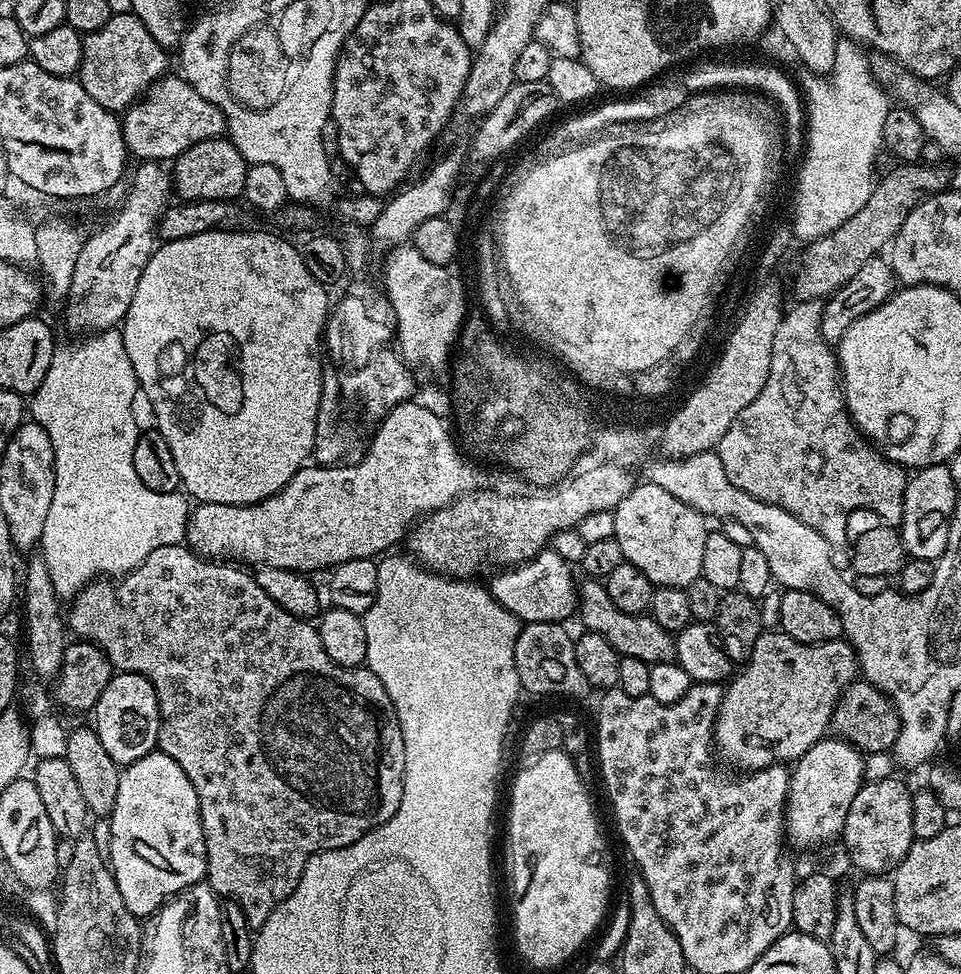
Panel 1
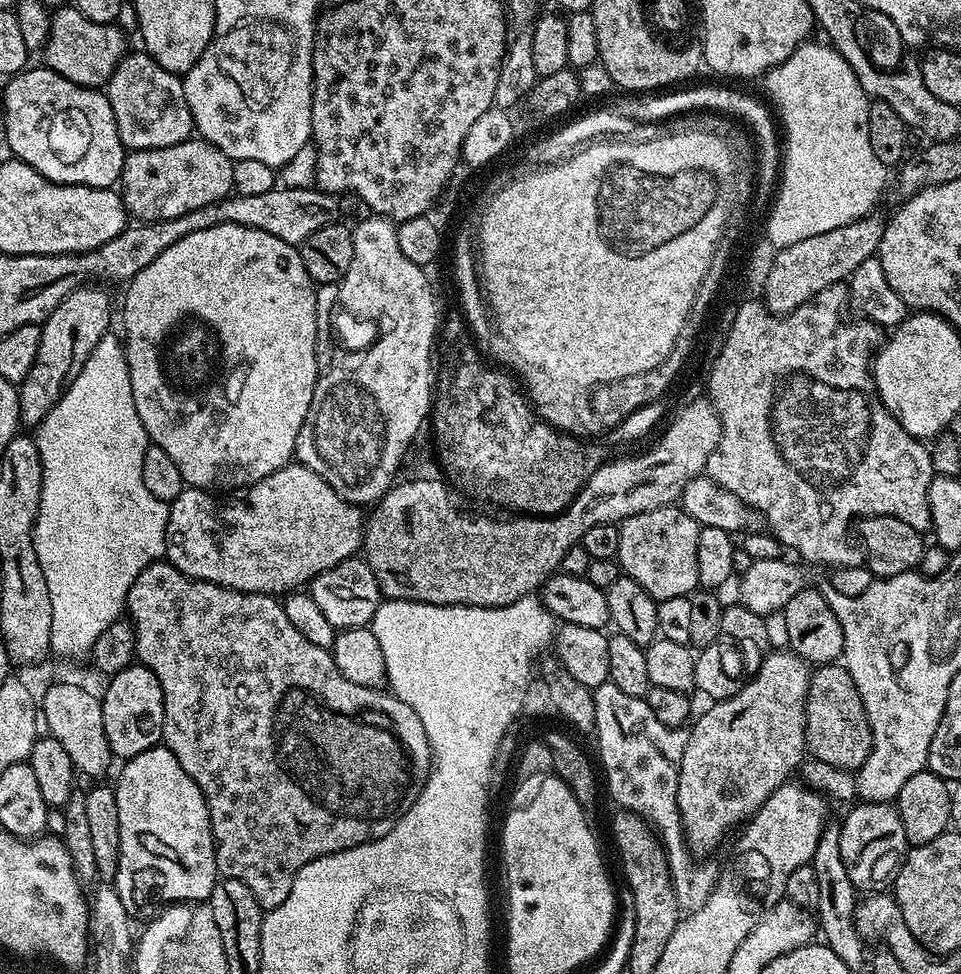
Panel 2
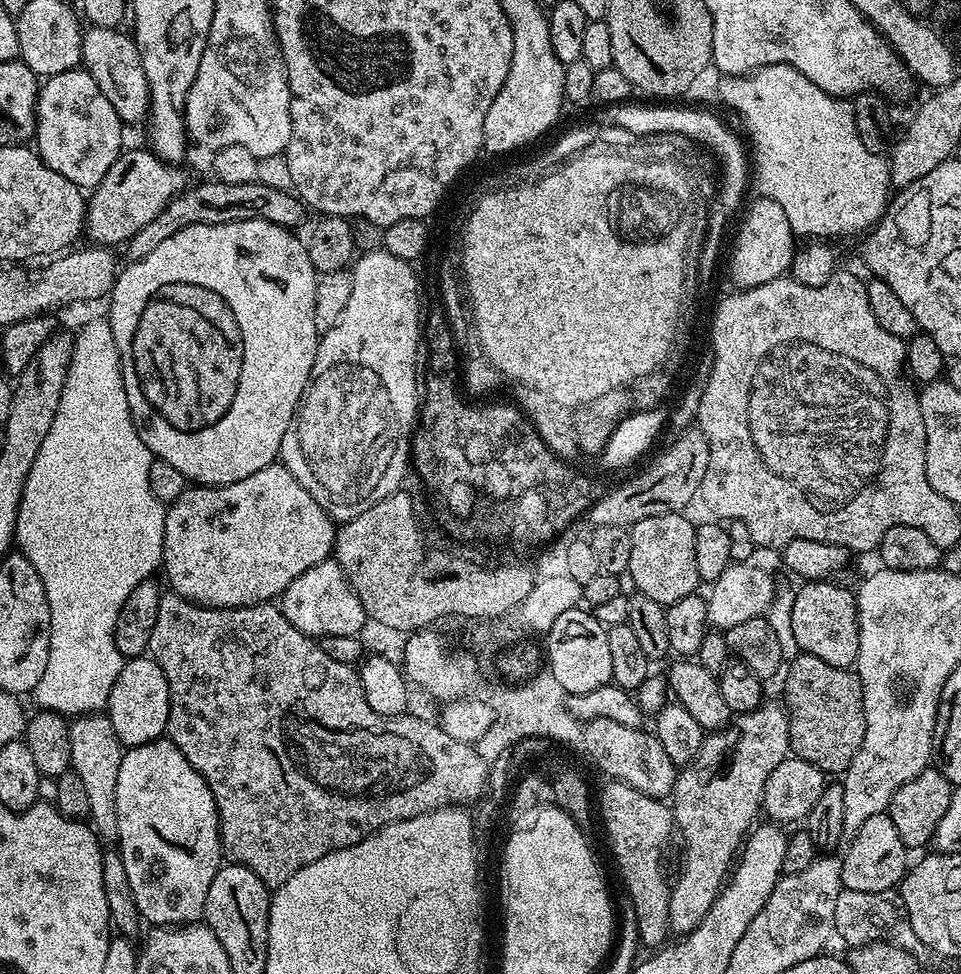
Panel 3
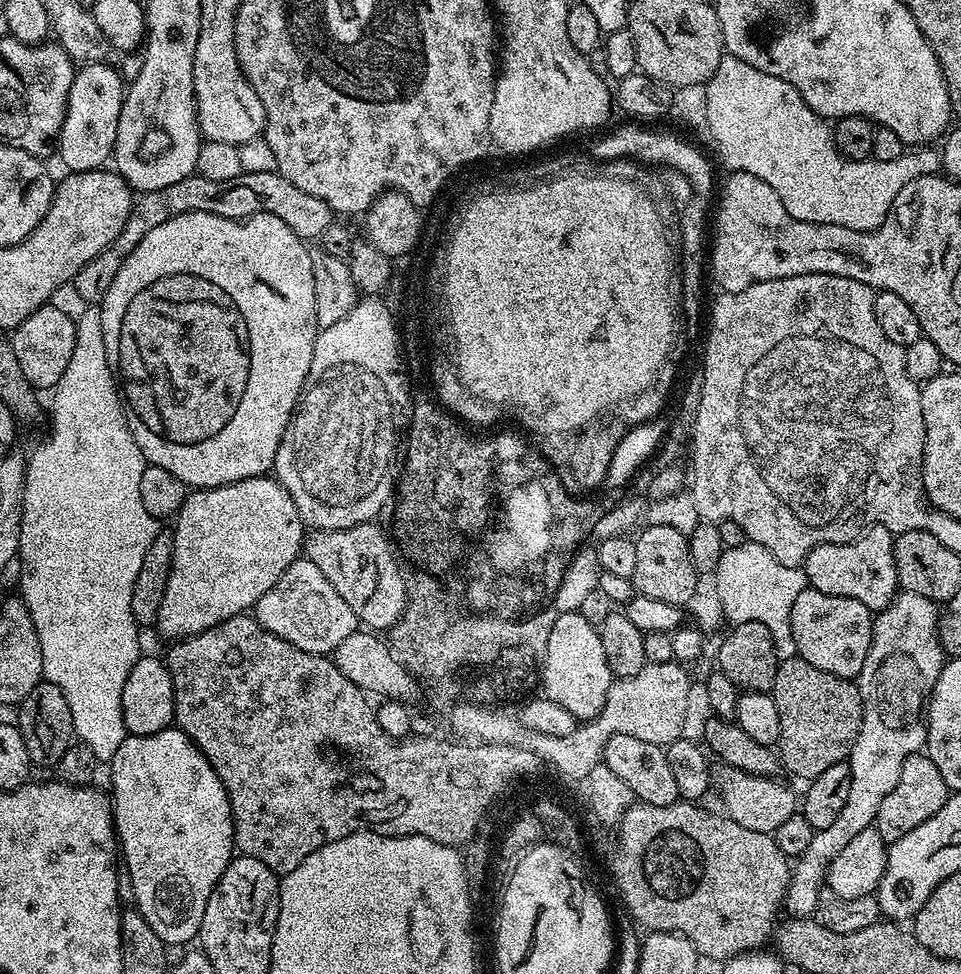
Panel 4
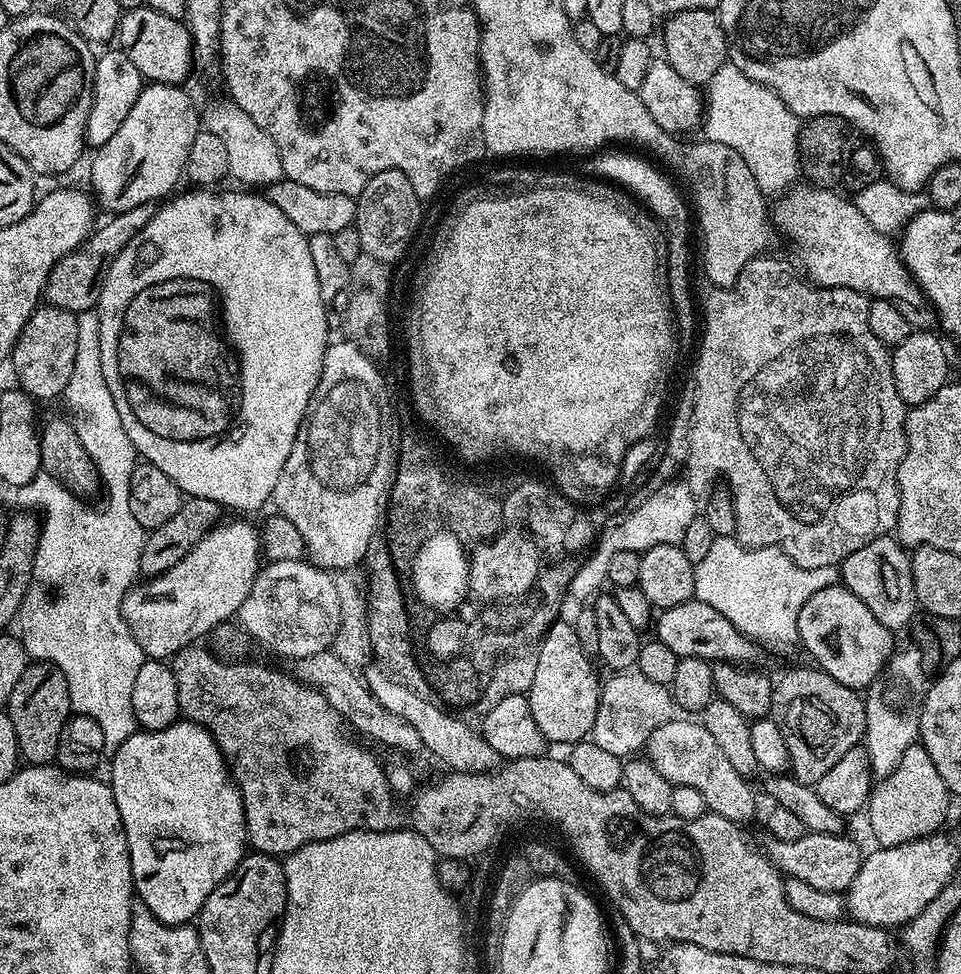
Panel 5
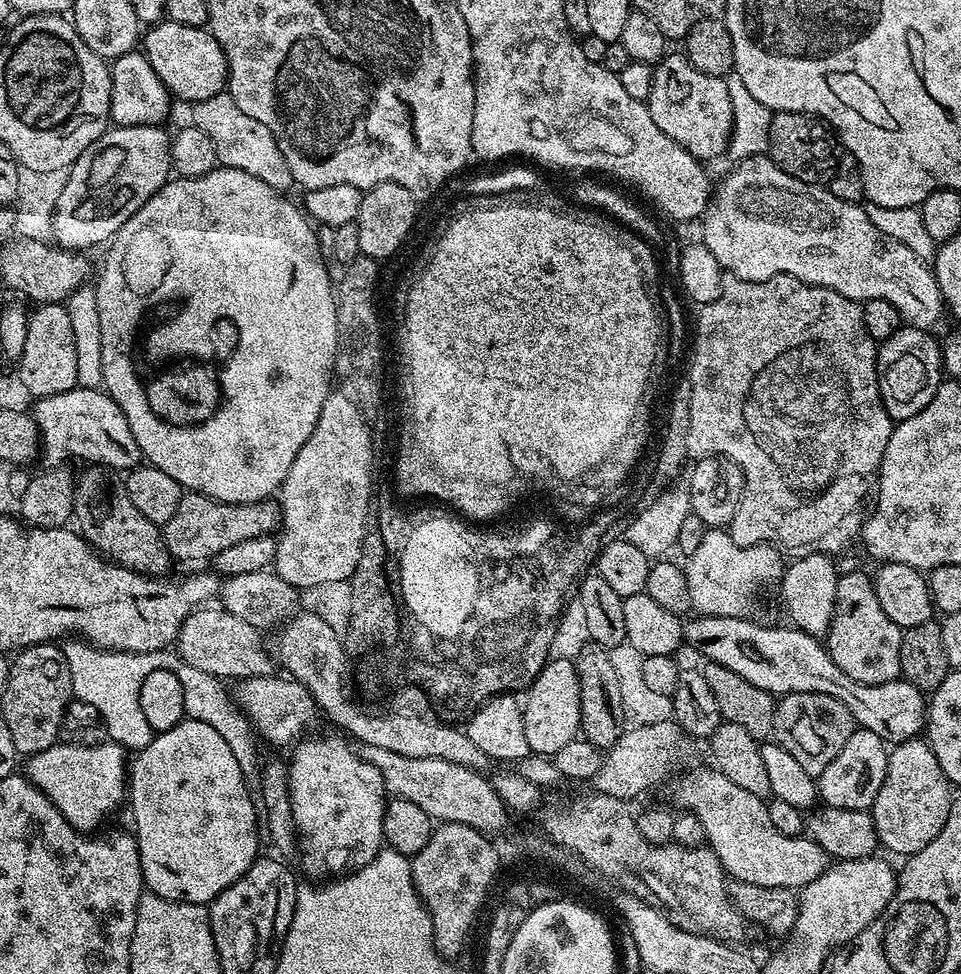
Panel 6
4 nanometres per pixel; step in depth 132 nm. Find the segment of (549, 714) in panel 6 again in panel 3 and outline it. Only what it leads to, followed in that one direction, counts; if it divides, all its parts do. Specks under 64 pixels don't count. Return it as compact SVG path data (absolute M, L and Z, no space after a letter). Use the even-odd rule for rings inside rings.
M580 606L566 610L566 614L560 615L554 626L549 627L546 639L547 667L568 696L590 694L590 690L612 683L608 628L591 611L583 610L588 611Z

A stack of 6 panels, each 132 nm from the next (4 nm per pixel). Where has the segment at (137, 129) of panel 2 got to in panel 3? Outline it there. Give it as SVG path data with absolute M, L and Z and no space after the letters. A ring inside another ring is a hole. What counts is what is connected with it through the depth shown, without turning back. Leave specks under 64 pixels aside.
M89 27L82 38L82 54L80 55L83 67L98 82L98 90L106 94L110 106L118 114L118 118L125 125L136 124L148 115L148 83L146 74L142 70L140 51L136 48L135 39L128 36L120 28L93 28Z

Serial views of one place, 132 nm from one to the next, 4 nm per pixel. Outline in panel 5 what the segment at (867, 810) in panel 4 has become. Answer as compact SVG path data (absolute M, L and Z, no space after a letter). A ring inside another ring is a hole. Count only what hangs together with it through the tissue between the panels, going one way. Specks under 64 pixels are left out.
M911 646L897 647L878 679L863 693L866 726L862 747L868 751L873 777L889 776L902 754L906 754L906 750L919 741L925 691L926 673L918 650Z

